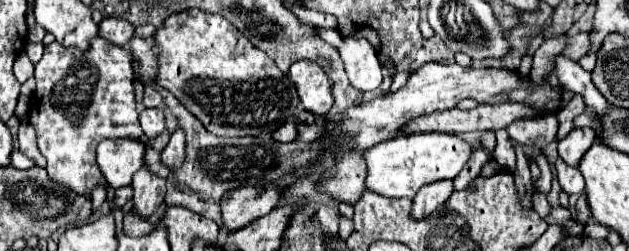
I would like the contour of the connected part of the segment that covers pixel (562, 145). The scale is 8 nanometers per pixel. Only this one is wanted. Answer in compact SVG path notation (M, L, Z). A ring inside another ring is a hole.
M575 128L567 138L559 140L559 158L569 166L579 168L583 154L593 146L593 142L595 132L591 128Z

